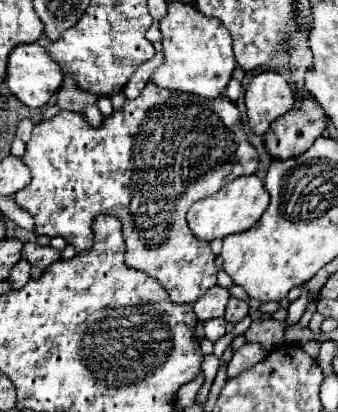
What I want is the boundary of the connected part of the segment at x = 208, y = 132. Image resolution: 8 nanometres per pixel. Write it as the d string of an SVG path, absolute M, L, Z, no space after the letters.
M149 81L137 99L125 101L121 111L105 119L103 129L85 125L85 115L71 111L59 111L53 119L37 123L23 157L33 179L17 193L17 205L33 215L37 235L61 235L77 253L91 249L95 217L103 213L119 217L127 245L125 265L157 279L167 289L171 301L195 303L197 297L217 283L217 267L209 243L199 241L191 233L187 211L195 201L215 195L227 183L241 141L247 141L247 137L239 109L225 95L203 99L159 89Z

